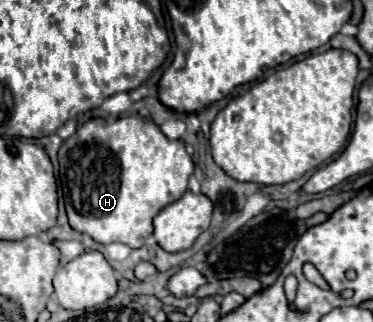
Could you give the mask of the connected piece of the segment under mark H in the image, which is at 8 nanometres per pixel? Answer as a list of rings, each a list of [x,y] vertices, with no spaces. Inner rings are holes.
[[[139,114],[113,120],[93,118],[67,138],[59,148],[59,182],[65,198],[65,210],[73,230],[89,234],[99,244],[121,242],[129,248],[141,248],[153,234],[153,218],[171,202],[177,202],[187,190],[201,193],[201,182],[195,178],[195,162],[185,152],[181,140],[167,140],[159,126],[141,120]]]

